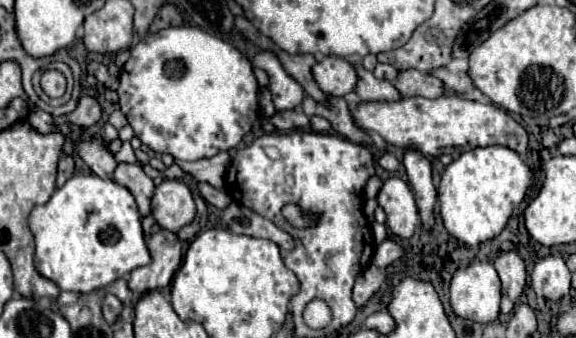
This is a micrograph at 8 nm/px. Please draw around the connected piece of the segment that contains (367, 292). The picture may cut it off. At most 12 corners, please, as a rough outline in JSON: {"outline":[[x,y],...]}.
{"outline":[[371,263],[355,281],[355,305],[377,293],[385,273]]}

